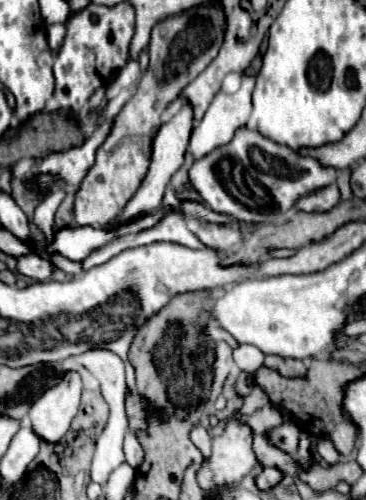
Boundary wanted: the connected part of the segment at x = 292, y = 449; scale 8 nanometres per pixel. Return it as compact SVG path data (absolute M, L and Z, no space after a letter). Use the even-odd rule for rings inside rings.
M283 422L281 426L269 430L269 444L271 446L277 446L289 454L295 454L297 448L299 448L299 436L301 436L301 430L299 426L295 426L293 422Z

